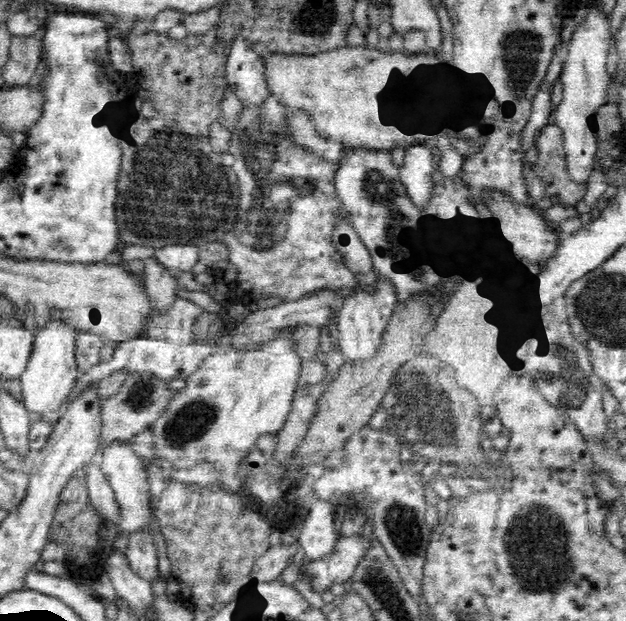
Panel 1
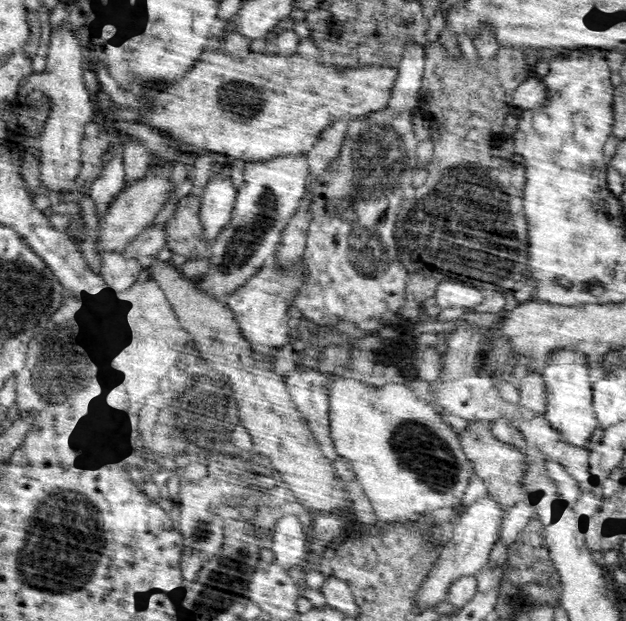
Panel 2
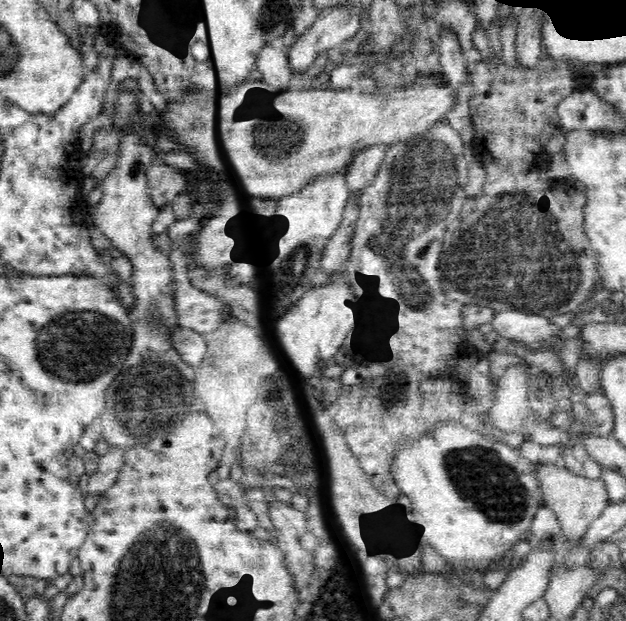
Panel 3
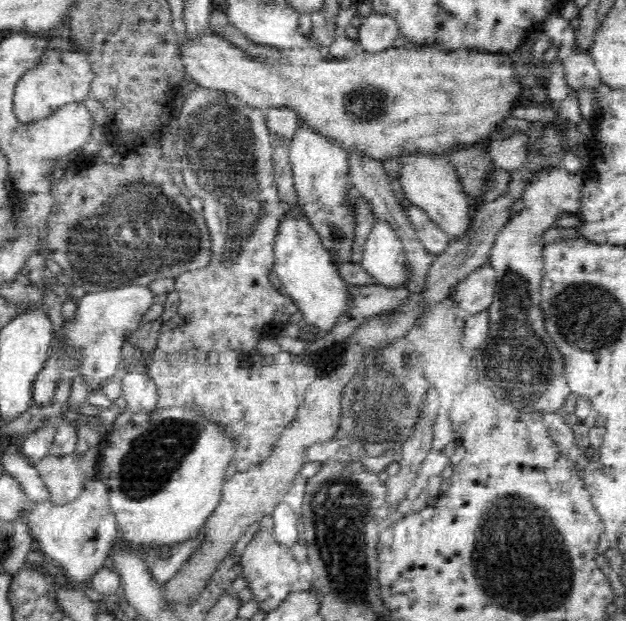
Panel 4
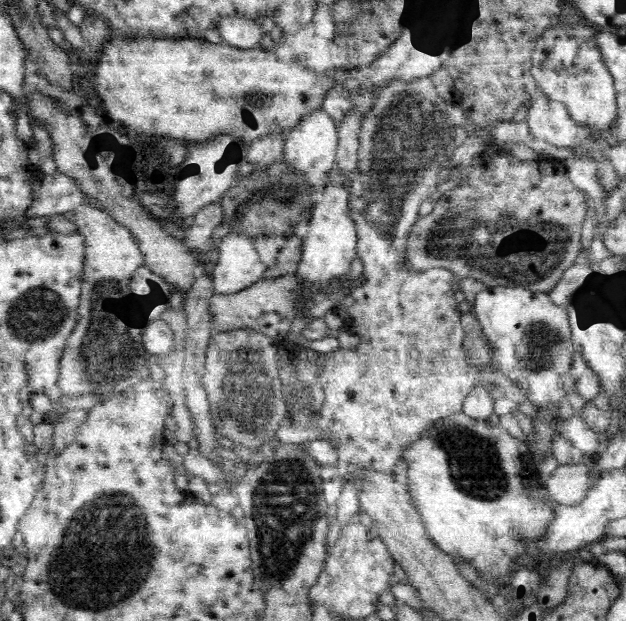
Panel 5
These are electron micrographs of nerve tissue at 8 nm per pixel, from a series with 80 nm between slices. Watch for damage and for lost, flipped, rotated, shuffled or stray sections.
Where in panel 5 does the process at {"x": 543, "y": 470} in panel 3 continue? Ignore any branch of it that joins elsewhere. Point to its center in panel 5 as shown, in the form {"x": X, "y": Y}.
{"x": 570, "y": 482}

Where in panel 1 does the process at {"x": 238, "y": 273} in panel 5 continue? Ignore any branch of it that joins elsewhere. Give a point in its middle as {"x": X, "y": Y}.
{"x": 417, "y": 165}

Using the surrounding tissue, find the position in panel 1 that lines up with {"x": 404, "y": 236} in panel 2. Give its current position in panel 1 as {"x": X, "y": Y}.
{"x": 231, "y": 206}

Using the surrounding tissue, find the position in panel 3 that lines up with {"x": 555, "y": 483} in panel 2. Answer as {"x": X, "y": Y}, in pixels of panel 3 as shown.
{"x": 623, "y": 503}

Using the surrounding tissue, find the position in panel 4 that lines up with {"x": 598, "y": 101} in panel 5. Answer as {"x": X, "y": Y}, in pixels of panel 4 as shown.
{"x": 27, "y": 101}

